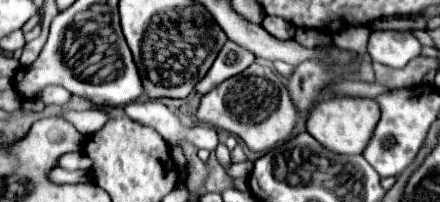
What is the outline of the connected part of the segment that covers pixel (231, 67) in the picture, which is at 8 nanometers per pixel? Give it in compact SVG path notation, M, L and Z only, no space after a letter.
M227 41L223 45L221 53L217 55L213 67L209 69L209 73L197 83L195 91L201 93L201 95L209 93L213 87L217 87L219 83L223 83L225 79L229 79L229 77L245 71L253 61L255 61L255 57L247 49L243 49L241 45L237 45L233 41Z

